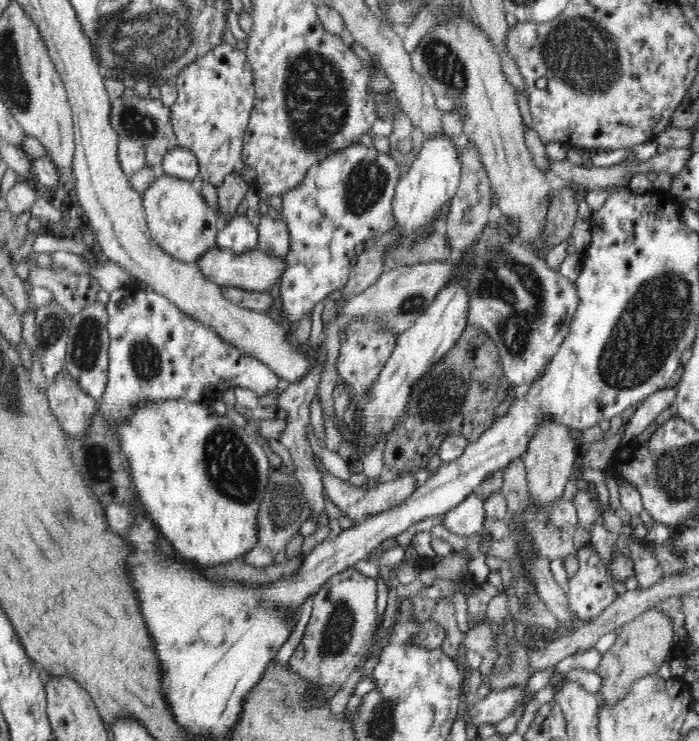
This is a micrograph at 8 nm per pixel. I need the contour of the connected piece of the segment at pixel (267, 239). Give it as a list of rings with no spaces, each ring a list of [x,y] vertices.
[[[262,213],[257,227],[259,249],[262,253],[285,261],[290,249],[290,232],[284,219],[275,219]]]

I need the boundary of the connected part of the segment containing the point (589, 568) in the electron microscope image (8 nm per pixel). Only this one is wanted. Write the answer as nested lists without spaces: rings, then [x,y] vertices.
[[[592,544],[580,547],[574,555],[578,558],[579,570],[568,580],[568,606],[576,622],[581,623],[600,616],[619,594],[607,584],[603,558]]]

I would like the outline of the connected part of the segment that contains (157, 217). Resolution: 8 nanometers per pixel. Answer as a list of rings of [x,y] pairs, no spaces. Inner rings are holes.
[[[159,173],[141,197],[151,236],[168,255],[187,264],[197,264],[204,252],[215,247],[221,228],[219,218],[192,181]]]

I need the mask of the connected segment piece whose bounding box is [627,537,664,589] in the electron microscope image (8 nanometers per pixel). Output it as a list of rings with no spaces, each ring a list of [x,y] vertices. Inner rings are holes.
[[[631,537],[628,539],[627,547],[633,562],[635,579],[642,589],[651,587],[662,580],[664,574],[658,560],[653,556],[651,550],[642,541]]]

